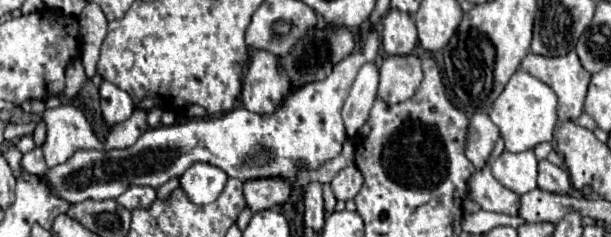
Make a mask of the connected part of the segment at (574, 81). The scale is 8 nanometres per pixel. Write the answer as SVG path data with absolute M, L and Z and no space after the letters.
M574 50L568 52L568 56L556 58L528 54L522 60L520 68L542 80L556 92L560 124L570 118L578 118L584 112L584 98L590 84L590 76L588 72L584 72Z

